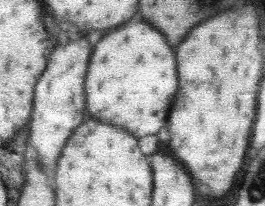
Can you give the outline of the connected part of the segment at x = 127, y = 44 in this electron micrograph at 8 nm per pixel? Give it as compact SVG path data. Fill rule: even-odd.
M143 18L105 32L95 44L85 77L87 116L119 126L133 138L153 136L167 124L177 90L175 56L165 38Z

